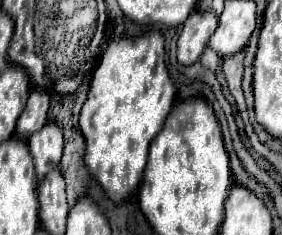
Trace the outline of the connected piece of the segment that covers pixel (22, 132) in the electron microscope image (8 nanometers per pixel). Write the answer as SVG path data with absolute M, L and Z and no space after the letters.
M32 89L28 103L16 123L16 135L20 135L22 139L26 139L26 135L32 135L32 131L38 131L44 123L46 123L46 113L50 107L50 99L48 95L40 89Z

